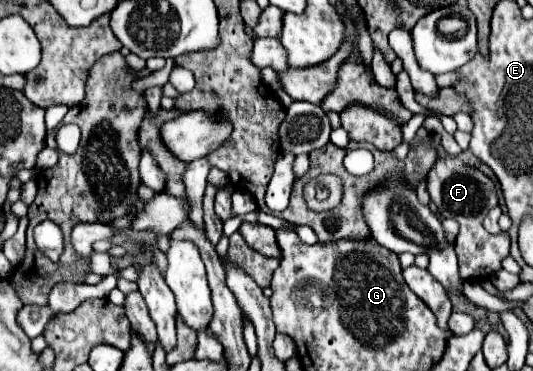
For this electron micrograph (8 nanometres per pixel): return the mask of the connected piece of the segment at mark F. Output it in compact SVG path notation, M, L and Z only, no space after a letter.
M444 157L434 163L428 173L428 193L438 205L442 217L454 217L460 223L460 233L456 237L456 255L460 261L460 277L464 280L489 278L502 265L502 259L509 255L510 237L507 232L497 235L488 233L482 225L486 213L498 205L498 195L494 181L488 179L476 167L466 167L458 157Z

